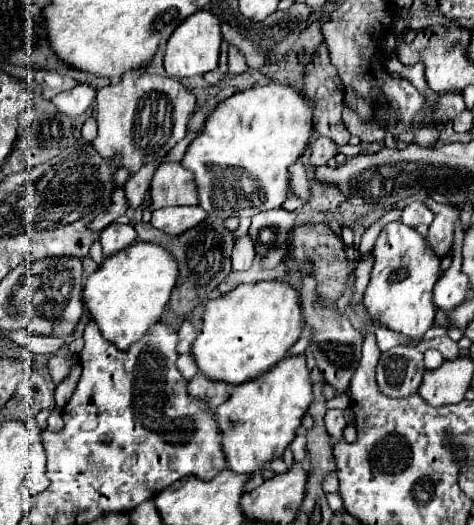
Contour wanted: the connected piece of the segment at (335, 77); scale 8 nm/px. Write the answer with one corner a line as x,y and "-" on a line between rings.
321,44
313,56
313,60
307,64
307,70
305,70
305,88
303,88
303,94
315,102
315,114
313,114
313,122
315,122
315,130
317,134
321,136
327,136
331,138
333,142
337,142
339,146
345,146
351,138
349,130
345,128
343,124
343,118
341,118
341,110
343,110
343,86
341,86
341,80
339,80
339,74
337,74
337,68
331,64
329,60
329,54
327,54
327,46

